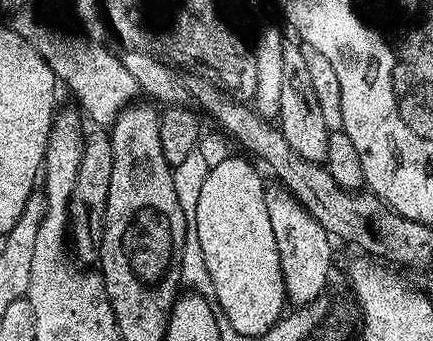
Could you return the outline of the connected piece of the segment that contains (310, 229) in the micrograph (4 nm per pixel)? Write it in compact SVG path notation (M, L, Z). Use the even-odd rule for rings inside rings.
M267 187L265 205L275 235L277 254L280 256L286 298L291 305L309 306L323 295L332 268L330 235L316 222L303 206L285 189Z

